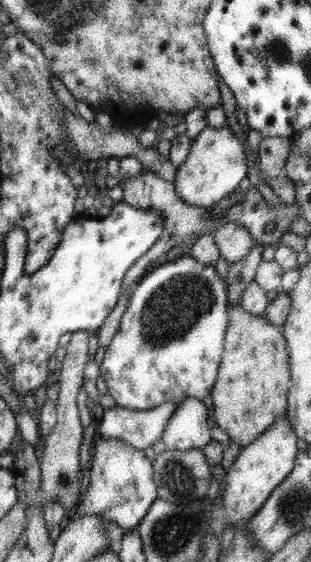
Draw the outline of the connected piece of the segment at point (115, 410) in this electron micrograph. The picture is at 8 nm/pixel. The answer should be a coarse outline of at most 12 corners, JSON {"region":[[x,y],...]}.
{"region":[[180,402],[104,409],[96,437],[138,450],[160,441]]}

